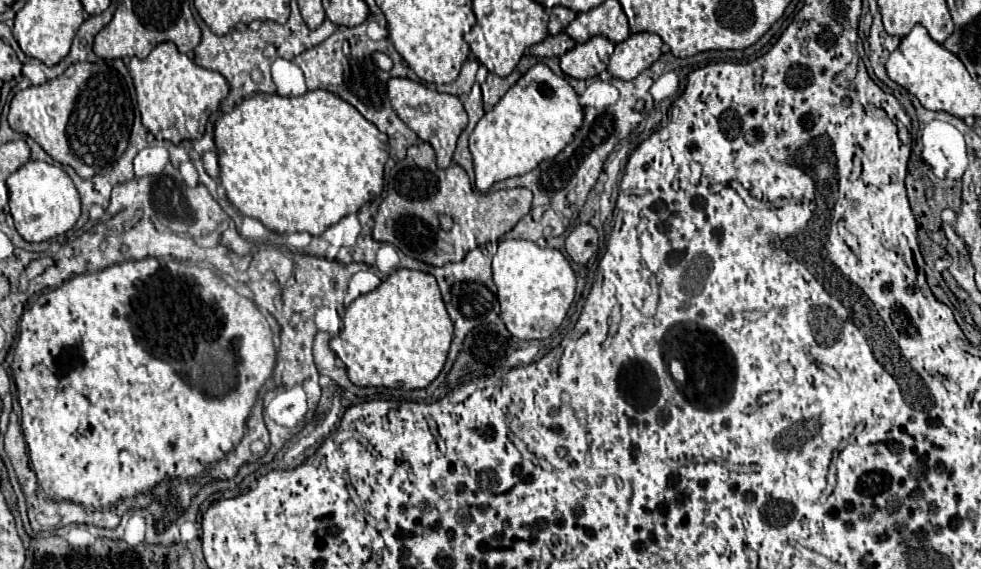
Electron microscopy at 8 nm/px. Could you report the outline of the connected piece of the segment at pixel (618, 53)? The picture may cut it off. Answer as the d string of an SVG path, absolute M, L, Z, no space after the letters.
M652 32L632 34L628 40L616 44L614 54L610 56L610 62L608 62L608 72L620 80L634 80L642 70L650 68L660 58L660 54L662 54L662 38L658 34L652 34Z

